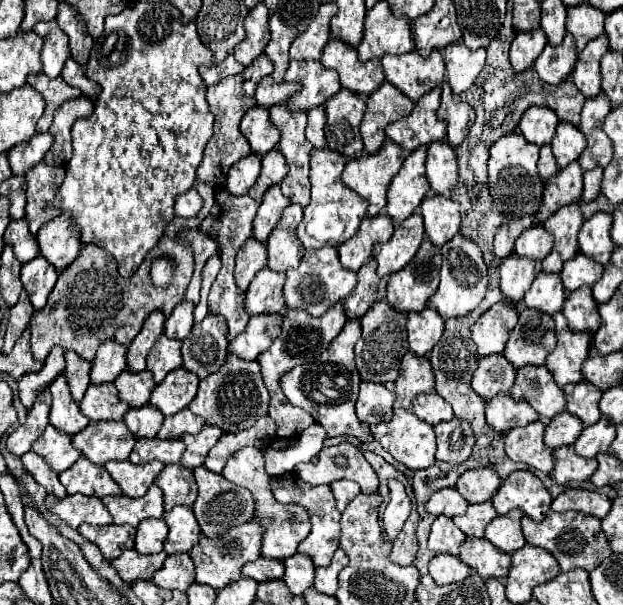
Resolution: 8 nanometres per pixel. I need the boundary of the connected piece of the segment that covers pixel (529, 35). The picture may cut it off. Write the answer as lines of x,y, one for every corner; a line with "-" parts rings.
541,28
535,32
517,32
517,36
511,42
511,52
509,52
513,70
523,72
531,68
537,56
543,52
545,44
547,44
547,38

